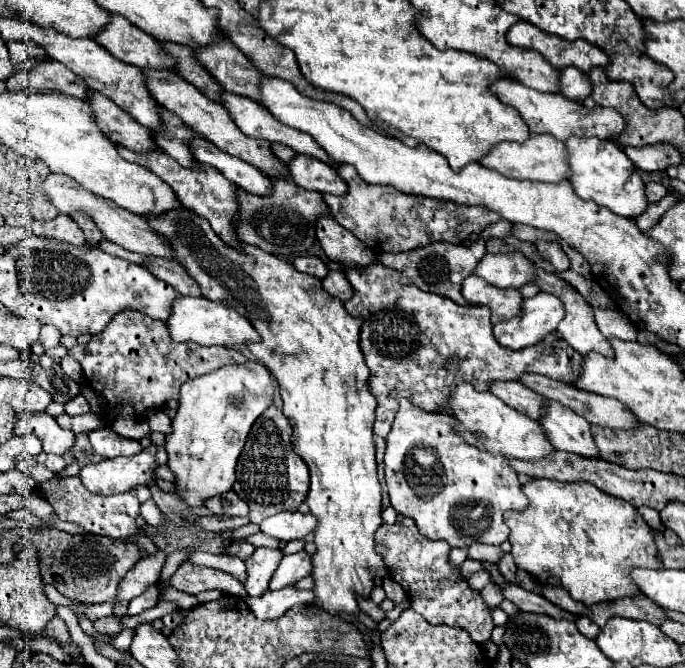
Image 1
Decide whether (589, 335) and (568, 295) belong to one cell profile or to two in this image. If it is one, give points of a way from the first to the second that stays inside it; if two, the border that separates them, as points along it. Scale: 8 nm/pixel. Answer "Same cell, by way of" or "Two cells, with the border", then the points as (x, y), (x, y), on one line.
Same cell, by way of (583, 335), (572, 307)

